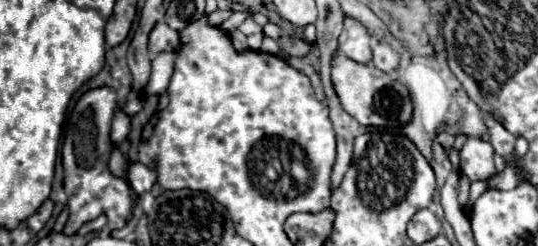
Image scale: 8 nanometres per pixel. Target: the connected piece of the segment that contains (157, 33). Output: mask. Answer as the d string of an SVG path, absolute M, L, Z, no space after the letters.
M159 21L149 35L149 51L153 55L157 55L161 51L171 51L177 45L179 45L179 33L175 29L171 29L167 23Z

